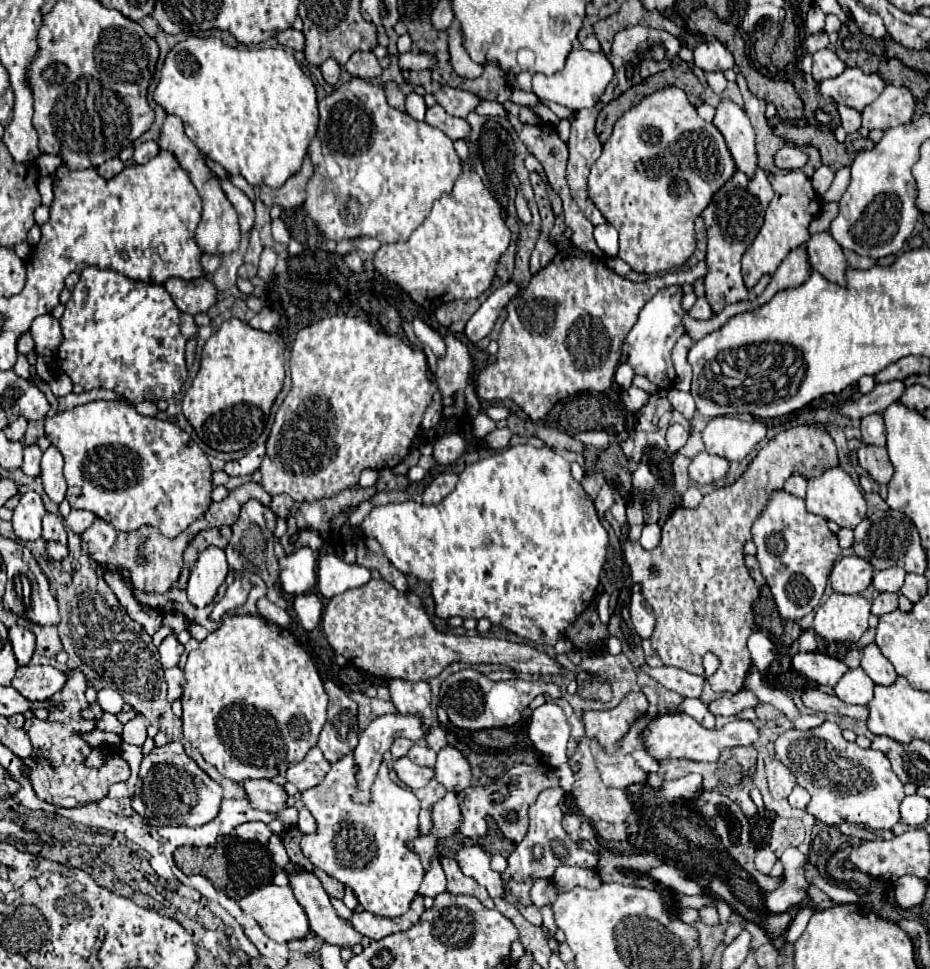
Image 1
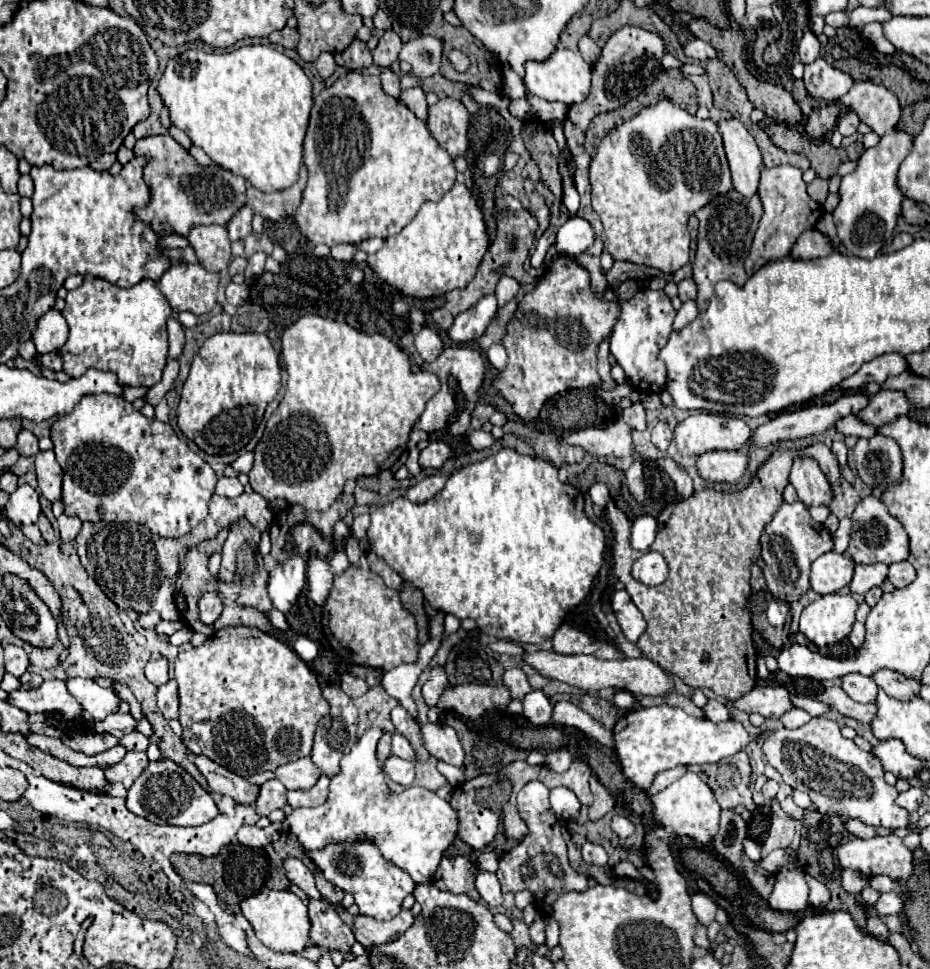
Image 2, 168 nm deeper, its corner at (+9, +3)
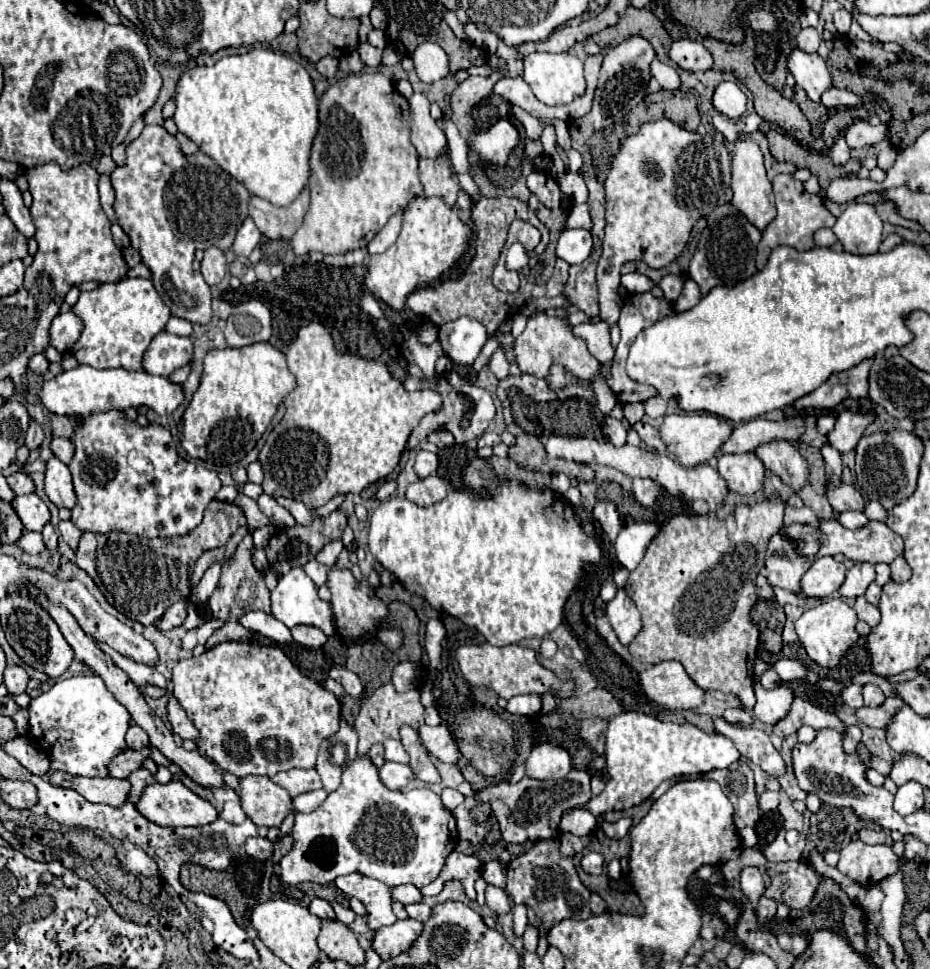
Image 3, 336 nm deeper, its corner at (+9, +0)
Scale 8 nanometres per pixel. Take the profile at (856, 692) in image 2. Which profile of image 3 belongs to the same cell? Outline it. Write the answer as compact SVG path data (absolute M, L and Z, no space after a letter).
M864 685L862 687L862 697L864 697L864 705L868 705L868 707L878 707L886 699L884 693L876 685Z

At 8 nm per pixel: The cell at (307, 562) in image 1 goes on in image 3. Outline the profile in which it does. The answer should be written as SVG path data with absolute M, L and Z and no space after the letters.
M292 567L286 575L278 579L276 589L272 591L272 615L280 619L286 627L294 625L312 625L318 627L326 637L334 637L334 623L332 623L332 609L330 603L322 601L316 593L314 581L306 575L302 567Z

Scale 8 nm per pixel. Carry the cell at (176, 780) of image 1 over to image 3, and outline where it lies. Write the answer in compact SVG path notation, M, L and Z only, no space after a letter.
M172 779L168 783L152 783L146 785L140 801L136 803L136 809L152 823L160 825L160 827L200 827L200 825L208 825L212 821L218 819L218 811L202 797L198 797L196 793L192 793L182 781Z

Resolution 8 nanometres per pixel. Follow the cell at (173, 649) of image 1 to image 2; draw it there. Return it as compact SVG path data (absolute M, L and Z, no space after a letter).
M152 658L146 664L146 676L156 686L166 684L168 682L168 660L166 658Z

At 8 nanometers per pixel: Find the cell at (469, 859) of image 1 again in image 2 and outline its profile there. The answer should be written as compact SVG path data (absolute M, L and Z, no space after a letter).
M478 870L478 874L476 874L476 890L480 892L482 900L488 906L494 908L494 906L502 904L502 890L500 890L500 882L498 882L496 874Z

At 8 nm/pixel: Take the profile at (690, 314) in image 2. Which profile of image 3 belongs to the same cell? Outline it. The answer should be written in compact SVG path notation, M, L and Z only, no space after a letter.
M686 279L684 291L682 291L682 295L678 297L678 301L674 303L674 309L676 309L676 311L688 311L688 307L694 307L700 299L702 299L702 295L700 295L698 285L696 285L692 279Z

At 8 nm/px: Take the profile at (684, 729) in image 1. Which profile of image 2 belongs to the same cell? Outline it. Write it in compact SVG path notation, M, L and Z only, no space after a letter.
M654 706L626 712L614 726L614 752L628 782L640 790L648 790L656 774L678 764L712 764L726 756L734 756L750 742L750 734L736 720L712 722L708 718L694 718L682 708Z

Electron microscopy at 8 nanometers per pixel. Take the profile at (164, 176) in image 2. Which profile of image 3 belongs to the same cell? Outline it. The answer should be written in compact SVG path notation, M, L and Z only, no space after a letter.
M146 125L136 141L126 147L126 159L122 167L112 173L116 189L114 211L118 223L130 235L132 247L142 255L142 261L152 269L152 281L162 301L170 307L172 315L188 319L190 323L208 323L212 319L212 293L200 271L192 269L194 251L204 247L198 239L210 241L234 241L238 225L248 217L248 189L238 183L230 173L218 167L208 155L198 151L196 155L184 155L180 143L162 125Z

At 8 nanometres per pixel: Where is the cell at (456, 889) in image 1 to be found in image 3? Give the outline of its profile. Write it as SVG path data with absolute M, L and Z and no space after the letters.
M452 851L446 859L446 865L442 869L442 873L438 875L436 881L432 881L430 885L422 887L422 895L430 897L430 895L438 895L444 887L446 881L460 881L464 887L464 893L470 901L476 901L476 889L474 883L480 877L480 861L474 855L462 855L458 851Z

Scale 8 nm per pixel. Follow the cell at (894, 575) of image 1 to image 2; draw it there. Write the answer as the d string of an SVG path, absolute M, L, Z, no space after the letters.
M856 564L854 568L854 578L850 582L850 592L858 592L858 594L866 594L870 588L880 586L882 580L888 576L888 566L886 564Z

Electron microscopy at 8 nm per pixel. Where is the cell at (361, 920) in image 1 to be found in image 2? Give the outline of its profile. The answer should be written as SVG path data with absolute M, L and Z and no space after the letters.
M402 910L396 918L386 920L386 922L372 920L370 916L356 916L352 928L354 928L356 940L364 948L370 948L370 946L380 946L380 944L388 944L388 942L396 940L412 924L414 924L412 912L410 910Z

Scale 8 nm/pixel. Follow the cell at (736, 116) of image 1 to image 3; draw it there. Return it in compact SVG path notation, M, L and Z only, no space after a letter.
M738 137L734 141L734 149L732 149L732 205L736 209L740 209L750 223L754 223L758 229L764 229L774 217L776 217L776 207L774 207L774 195L772 195L772 185L766 177L764 171L764 157L760 147L746 139L746 137Z

